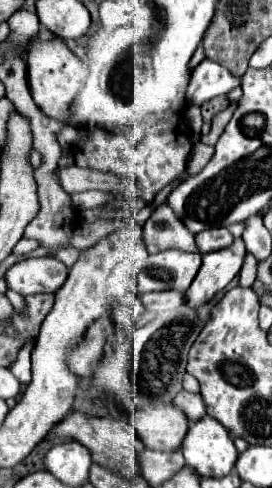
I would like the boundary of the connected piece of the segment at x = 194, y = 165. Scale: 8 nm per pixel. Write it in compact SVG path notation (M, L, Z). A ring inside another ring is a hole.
M202 142L196 144L192 150L192 156L190 156L190 162L188 162L188 174L194 176L196 172L200 172L204 168L204 164L212 158L212 154L214 154L212 146L204 146Z

